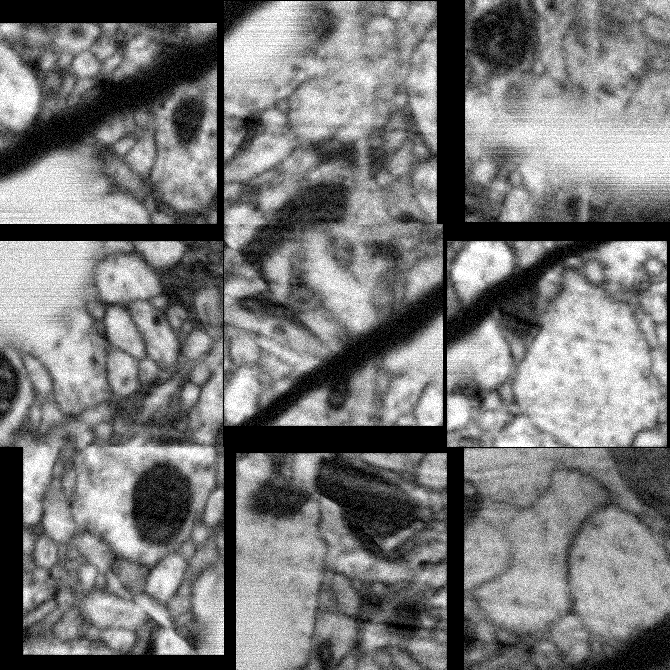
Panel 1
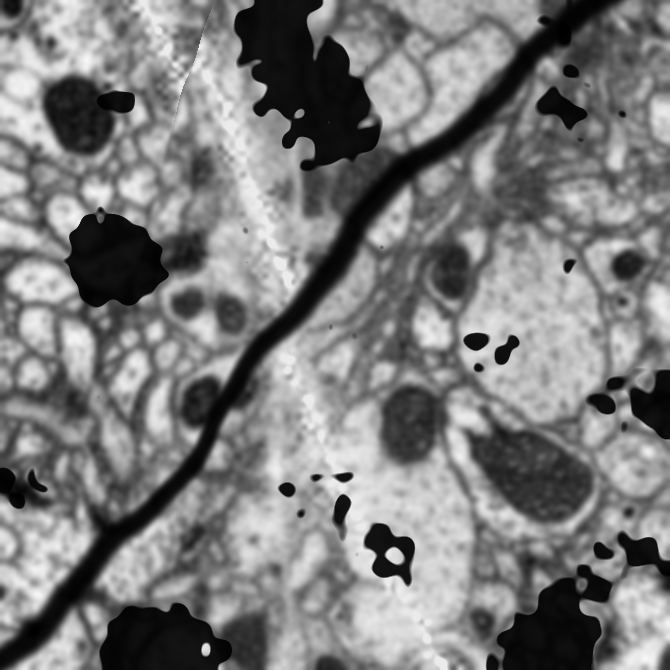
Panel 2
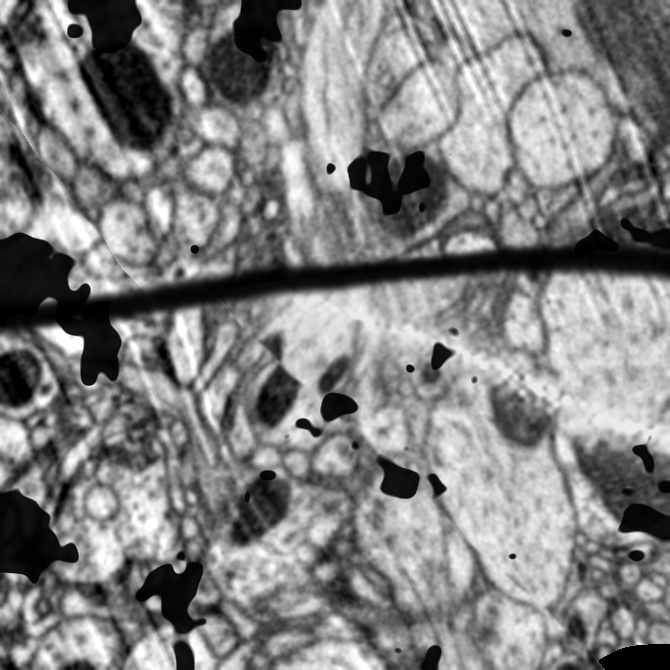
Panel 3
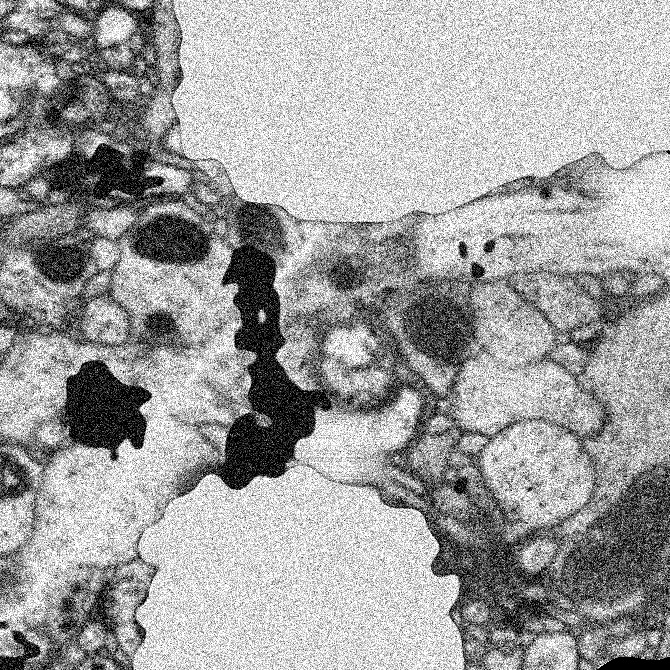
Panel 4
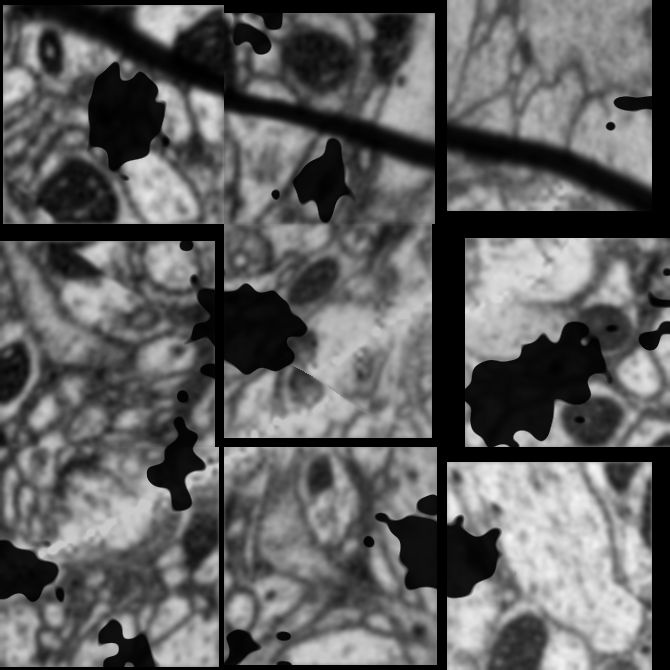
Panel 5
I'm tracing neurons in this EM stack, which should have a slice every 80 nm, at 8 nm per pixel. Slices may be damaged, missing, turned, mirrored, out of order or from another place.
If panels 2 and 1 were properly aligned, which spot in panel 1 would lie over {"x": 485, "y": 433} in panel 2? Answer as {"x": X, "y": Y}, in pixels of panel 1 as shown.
{"x": 331, "y": 462}

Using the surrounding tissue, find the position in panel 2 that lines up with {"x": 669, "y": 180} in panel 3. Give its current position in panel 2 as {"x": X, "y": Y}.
{"x": 594, "y": 132}

